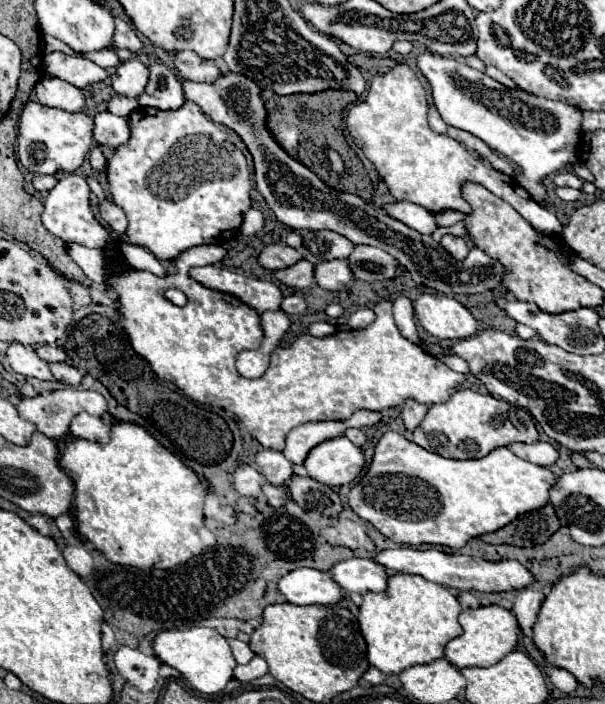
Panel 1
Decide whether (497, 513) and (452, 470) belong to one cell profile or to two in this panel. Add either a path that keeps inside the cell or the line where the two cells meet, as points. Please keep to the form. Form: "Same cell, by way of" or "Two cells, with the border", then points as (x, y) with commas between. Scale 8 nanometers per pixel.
Same cell, by way of (470, 500)

